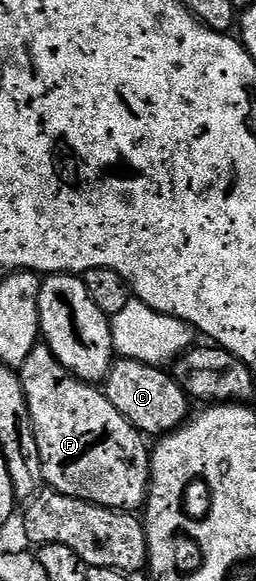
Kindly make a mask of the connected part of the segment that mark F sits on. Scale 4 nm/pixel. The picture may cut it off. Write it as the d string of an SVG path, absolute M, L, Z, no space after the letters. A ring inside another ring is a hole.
M44 345L35 346L31 353L27 353L27 361L23 361L19 374L23 381L23 393L27 393L27 409L31 409L35 441L39 441L45 487L67 497L109 507L113 511L133 513L144 508L145 499L149 495L150 444L145 444L148 443L146 436L136 431L127 417L123 417L123 413L111 405L104 390L75 378L53 356L51 349Z

